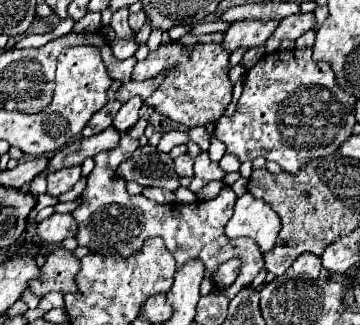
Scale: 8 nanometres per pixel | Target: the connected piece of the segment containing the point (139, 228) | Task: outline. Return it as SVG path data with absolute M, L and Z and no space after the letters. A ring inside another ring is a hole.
M122 135L120 145L116 149L94 157L94 161L96 161L94 171L86 177L88 179L86 187L78 197L80 205L72 213L72 217L78 223L78 233L76 233L78 245L88 247L92 253L100 253L104 257L130 257L142 249L146 239L162 237L168 251L174 255L178 269L184 267L186 263L190 263L192 259L200 259L204 263L206 271L210 271L212 275L218 271L218 267L224 261L236 257L242 261L238 279L232 285L228 285L226 289L216 287L216 283L212 289L212 293L216 293L216 295L226 295L228 299L236 297L236 293L242 287L250 285L252 279L258 275L258 271L264 265L264 257L262 257L258 245L254 245L254 241L228 239L224 235L224 225L226 225L226 221L230 221L232 209L236 203L234 191L230 187L224 187L218 197L214 197L210 201L196 201L190 205L156 203L156 201L146 199L144 195L130 195L126 191L124 179L116 177L116 167L120 165L120 161L130 159L130 155L138 147L140 145L136 139L132 139L130 135Z

